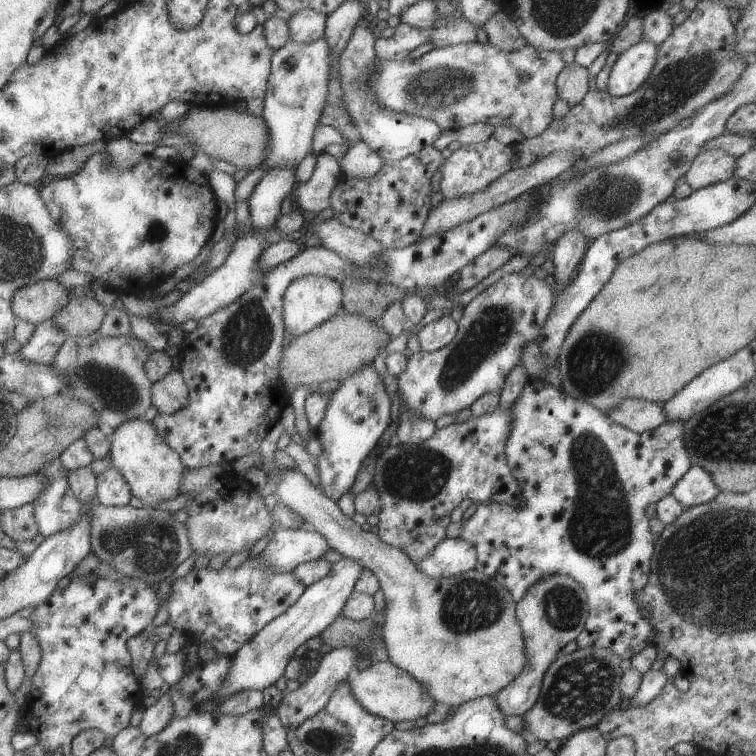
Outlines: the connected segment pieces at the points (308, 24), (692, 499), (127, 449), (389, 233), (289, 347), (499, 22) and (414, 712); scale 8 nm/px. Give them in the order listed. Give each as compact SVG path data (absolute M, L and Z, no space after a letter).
M303 9L292 14L286 21L289 40L296 43L308 43L323 36L327 16L311 9Z
M691 465L689 470L678 478L670 493L684 508L691 508L713 500L719 491L703 468Z
M127 420L109 433L109 457L115 470L121 474L132 496L139 498L145 507L154 507L159 502L172 500L179 494L181 474L186 468L179 455L173 452L161 436L155 432L151 421Z
M424 146L401 159L383 161L371 178L341 177L329 196L334 218L377 240L384 249L402 249L412 245L423 228L431 208L431 176L443 159L433 146Z
M347 312L333 315L301 336L293 337L283 346L277 368L279 384L290 395L300 385L313 386L328 380L345 380L353 372L357 372L359 366L372 364L375 354L379 350L384 350L389 341L387 332L377 324L367 322L365 316Z
M505 10L495 12L481 27L488 36L487 43L501 51L513 52L526 45Z
M389 660L377 661L375 664L371 664L369 668L355 671L355 676L349 677L347 684L349 684L349 690L355 696L355 700L367 712L391 723L400 720L414 721L421 716L425 717L435 703L427 694L427 690L417 680L413 680L409 674L403 672Z

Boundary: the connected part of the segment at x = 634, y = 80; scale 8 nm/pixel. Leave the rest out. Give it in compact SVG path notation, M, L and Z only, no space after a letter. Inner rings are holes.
M641 39L618 54L607 78L606 93L622 97L639 88L657 60L657 45Z

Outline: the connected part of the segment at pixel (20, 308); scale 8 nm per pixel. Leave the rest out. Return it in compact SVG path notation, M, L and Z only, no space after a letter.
M56 279L40 280L15 290L11 310L15 318L36 325L55 316L69 297L69 289Z

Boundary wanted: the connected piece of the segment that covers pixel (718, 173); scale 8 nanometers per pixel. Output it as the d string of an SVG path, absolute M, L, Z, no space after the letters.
M723 149L703 150L691 161L689 170L684 174L685 182L691 190L697 190L716 182L733 177L735 157Z

